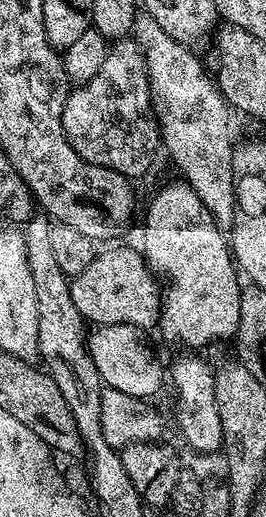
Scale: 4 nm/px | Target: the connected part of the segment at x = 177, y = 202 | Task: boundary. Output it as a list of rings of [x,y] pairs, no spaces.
[[[173,182],[150,200],[145,210],[145,235],[139,246],[149,270],[163,280],[159,331],[167,341],[190,346],[190,351],[197,352],[200,346],[234,337],[239,328],[239,300],[243,286],[241,282],[237,283],[239,272],[226,233],[217,226],[192,185]]]

